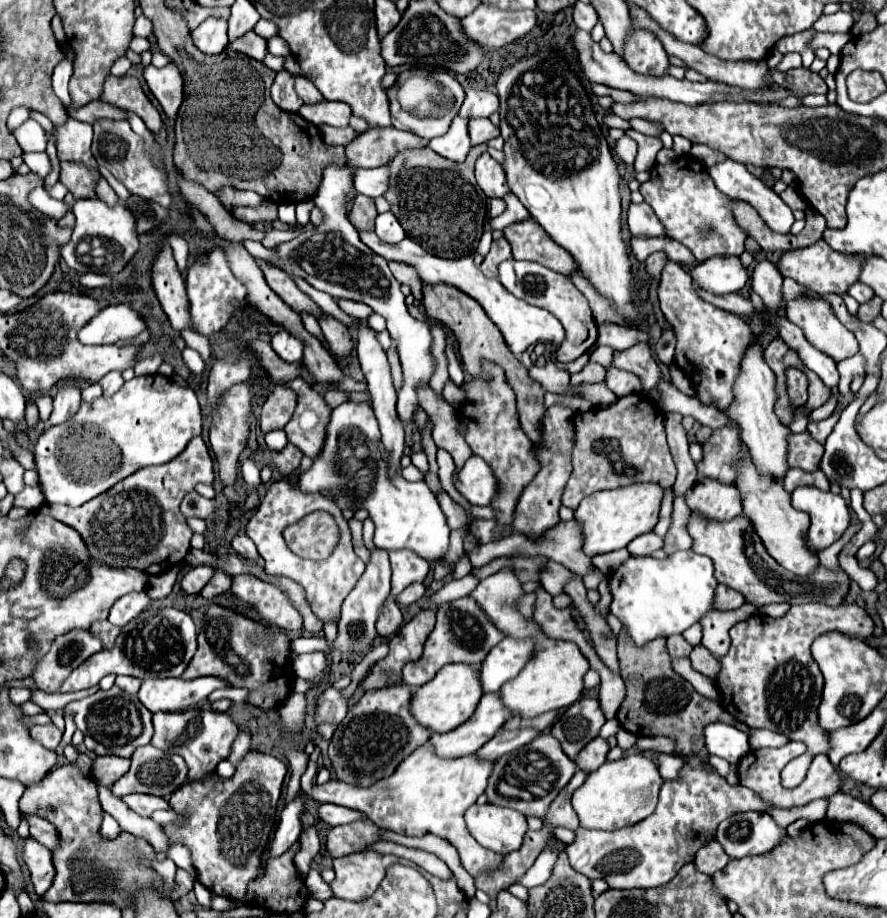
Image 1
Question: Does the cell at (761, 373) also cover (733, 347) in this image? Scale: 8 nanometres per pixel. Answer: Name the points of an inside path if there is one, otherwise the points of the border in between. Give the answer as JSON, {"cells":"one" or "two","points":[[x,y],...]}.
{"cells":"two","points":[[729,417],[728,409],[733,405],[735,399],[734,389],[738,375],[741,373],[742,361],[745,360],[746,353],[753,348],[758,337]]}

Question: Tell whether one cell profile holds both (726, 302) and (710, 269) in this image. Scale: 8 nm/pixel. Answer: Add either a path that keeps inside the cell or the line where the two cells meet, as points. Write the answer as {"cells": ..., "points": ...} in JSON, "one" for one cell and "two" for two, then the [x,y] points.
{"cells":"two","points":[[694,283],[701,286],[702,289],[710,290],[712,293],[718,295],[727,295],[730,293],[737,292],[740,293]]}

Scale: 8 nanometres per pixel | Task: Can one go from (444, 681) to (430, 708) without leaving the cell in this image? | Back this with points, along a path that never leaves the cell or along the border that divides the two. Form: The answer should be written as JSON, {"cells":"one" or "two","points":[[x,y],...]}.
{"cells":"one","points":[[442,695]]}

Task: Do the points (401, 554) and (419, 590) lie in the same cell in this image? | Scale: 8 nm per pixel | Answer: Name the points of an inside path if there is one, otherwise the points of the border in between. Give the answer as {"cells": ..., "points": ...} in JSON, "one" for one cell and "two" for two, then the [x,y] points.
{"cells":"two","points":[[397,600],[398,595],[400,595],[400,593],[402,593],[402,591],[404,591],[406,587],[409,587],[412,583],[415,582],[424,582]]}

